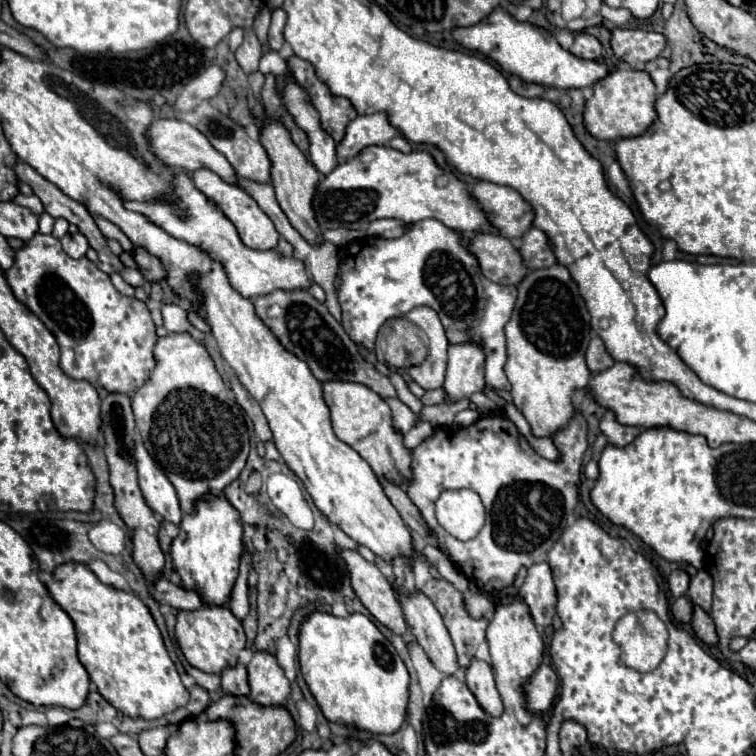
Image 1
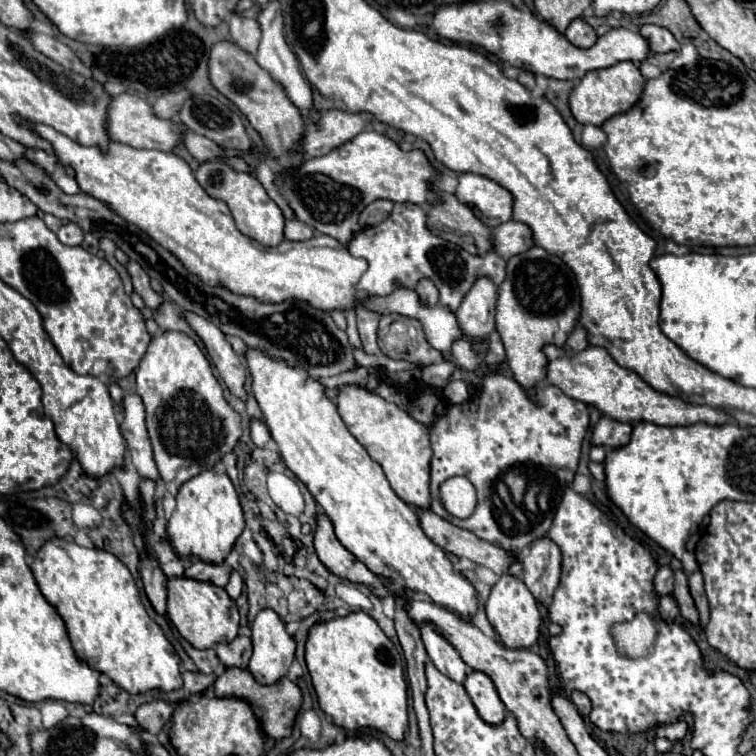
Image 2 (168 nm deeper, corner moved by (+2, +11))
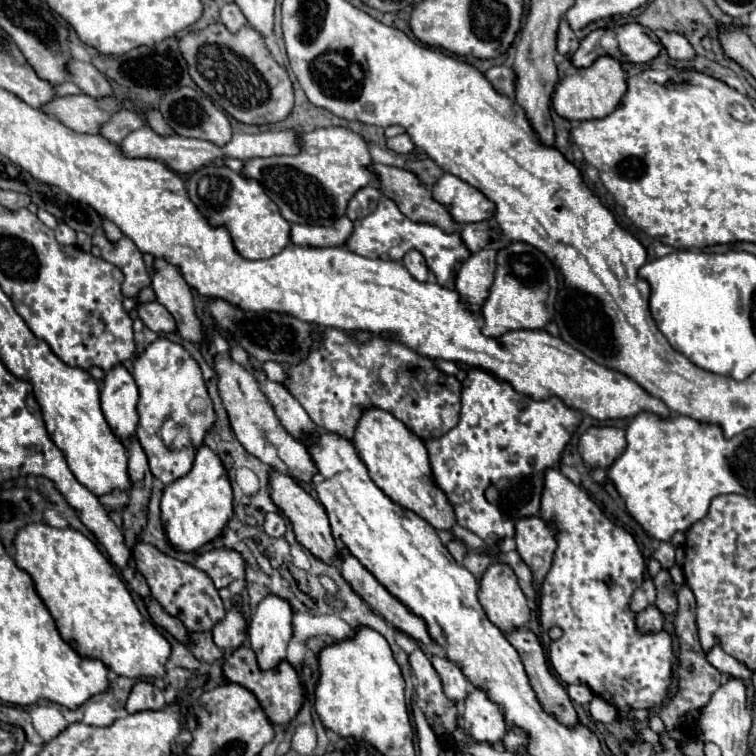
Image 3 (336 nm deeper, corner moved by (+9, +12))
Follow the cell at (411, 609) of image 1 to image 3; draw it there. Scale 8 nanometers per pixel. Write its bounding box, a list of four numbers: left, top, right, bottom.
[430,656,470,700]

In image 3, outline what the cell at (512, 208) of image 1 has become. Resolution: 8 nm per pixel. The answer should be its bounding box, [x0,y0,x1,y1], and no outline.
[432,174,496,224]

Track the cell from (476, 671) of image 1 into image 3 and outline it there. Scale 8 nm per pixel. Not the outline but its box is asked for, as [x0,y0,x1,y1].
[462,688,506,746]

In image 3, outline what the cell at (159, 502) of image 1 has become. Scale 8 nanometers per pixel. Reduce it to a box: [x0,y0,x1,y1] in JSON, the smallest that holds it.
[100,366,138,442]

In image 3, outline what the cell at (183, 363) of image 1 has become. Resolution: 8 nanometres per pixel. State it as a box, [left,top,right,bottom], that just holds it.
[132,338,216,486]

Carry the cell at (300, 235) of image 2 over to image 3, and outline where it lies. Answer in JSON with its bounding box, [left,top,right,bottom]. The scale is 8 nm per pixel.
[290,216,352,246]

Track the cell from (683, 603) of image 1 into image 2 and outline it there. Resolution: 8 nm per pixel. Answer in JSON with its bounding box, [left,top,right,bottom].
[657,595,679,623]

